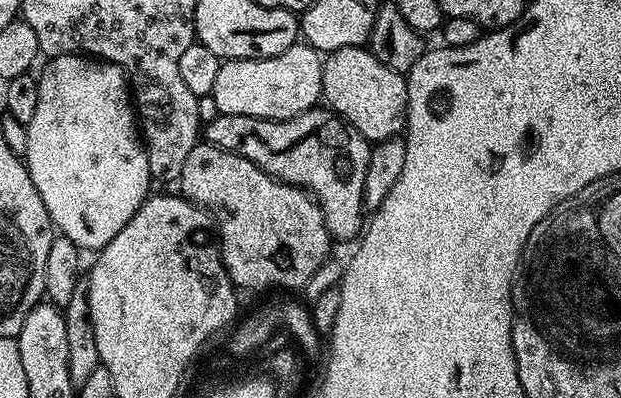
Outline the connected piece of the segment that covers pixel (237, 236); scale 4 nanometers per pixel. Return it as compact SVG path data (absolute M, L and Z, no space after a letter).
M199 144L195 148L191 148L191 156L187 156L187 161L183 163L183 172L181 173L181 177L179 179L179 187L181 186L180 193L184 195L184 197L188 198L190 202L195 203L195 205L204 208L206 211L214 212L213 210L218 210L219 213L225 214L225 219L220 219L219 222L219 245L221 248L221 259L223 260L223 264L225 265L225 269L229 272L229 278L233 281L234 287L238 291L244 292L244 290L297 290L300 291L302 288L308 284L308 281L311 280L311 276L315 275L321 265L330 260L331 253L329 253L329 245L331 245L331 239L329 237L329 229L327 228L327 224L325 223L325 217L323 216L323 212L319 208L319 204L315 199L313 199L313 195L309 193L308 190L302 190L300 186L292 186L289 182L280 182L279 179L273 178L267 172L263 172L260 168L257 167L255 163L251 160L247 160L243 156L239 156L238 154L232 154L230 150L224 150L223 148L215 148L214 146L208 144Z

